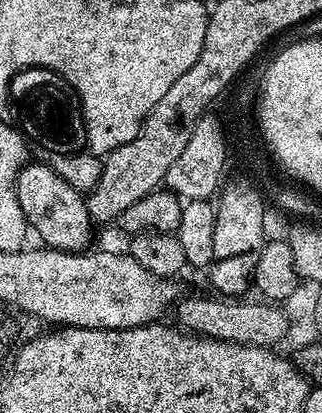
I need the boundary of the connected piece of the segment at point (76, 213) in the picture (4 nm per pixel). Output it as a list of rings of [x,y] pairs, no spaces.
[[[26,163],[17,176],[17,198],[19,210],[23,210],[23,218],[30,229],[37,231],[37,236],[42,245],[47,248],[57,248],[60,252],[84,252],[90,247],[89,235],[95,231],[95,225],[89,219],[89,205],[86,197],[78,189],[73,188],[48,164]]]

